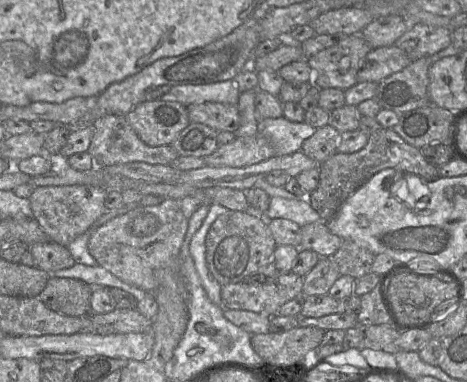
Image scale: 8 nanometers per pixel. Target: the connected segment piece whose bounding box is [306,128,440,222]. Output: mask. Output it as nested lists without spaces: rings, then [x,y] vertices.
[[[380,128],[369,135],[367,144],[353,153],[336,152],[319,163],[319,183],[316,189],[306,195],[311,207],[327,222],[335,216],[344,201],[376,173],[388,169],[398,169],[430,181],[439,176],[439,167],[430,163],[421,149],[407,143],[393,128]]]

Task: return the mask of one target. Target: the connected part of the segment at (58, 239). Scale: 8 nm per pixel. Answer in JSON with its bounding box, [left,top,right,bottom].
[30,185,107,247]

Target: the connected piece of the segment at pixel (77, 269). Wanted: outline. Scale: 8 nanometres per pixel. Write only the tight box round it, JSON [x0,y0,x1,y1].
[49,263,153,301]

